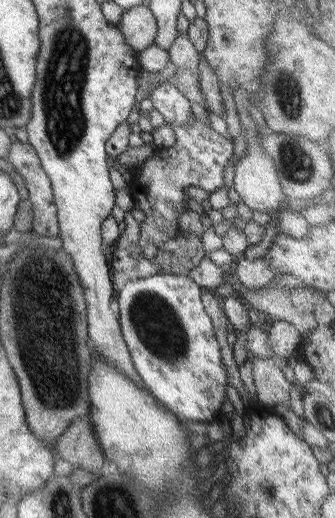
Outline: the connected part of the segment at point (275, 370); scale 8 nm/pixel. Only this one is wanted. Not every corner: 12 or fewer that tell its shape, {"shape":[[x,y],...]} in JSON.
{"shape":[[251,358],[260,405],[287,403],[289,382],[271,358]]}

